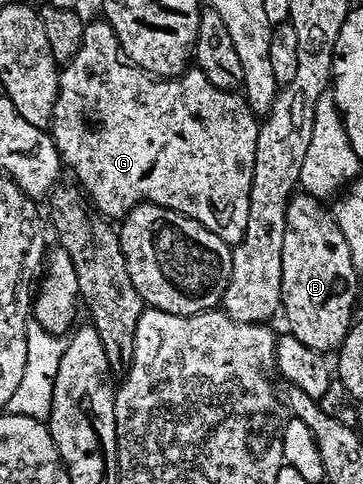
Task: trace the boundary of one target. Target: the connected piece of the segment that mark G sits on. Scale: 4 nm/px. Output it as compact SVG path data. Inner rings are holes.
M103 18L89 19L85 23L78 52L74 54L74 58L69 64L60 68L60 85L58 86L58 98L54 102L50 135L53 142L56 143L56 149L60 151L61 161L68 163L69 160L72 163L72 168L76 171L77 178L80 179L78 181L79 187L90 197L91 207L97 213L100 211L105 212L108 216L122 218L135 204L141 202L157 204L196 220L202 226L206 226L206 230L218 234L218 238L222 238L222 242L226 242L230 246L240 244L246 234L246 226L248 225L250 182L254 174L254 158L256 157L256 143L258 142L259 133L258 117L243 95L236 92L227 92L218 86L214 86L210 82L210 78L206 78L206 74L202 74L198 70L185 70L179 76L171 78L149 76L148 73L143 72L138 65L133 64L128 59L114 34L114 30ZM80 108L88 109L84 113L80 113Z

